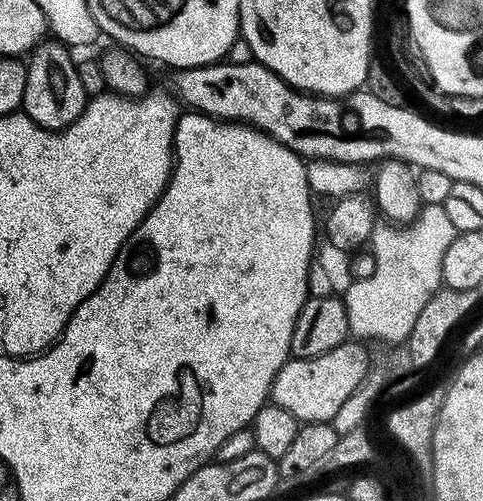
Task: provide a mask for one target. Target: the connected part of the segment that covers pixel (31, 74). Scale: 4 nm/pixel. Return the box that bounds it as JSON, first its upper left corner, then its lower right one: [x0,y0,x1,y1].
[22,41,89,131]

